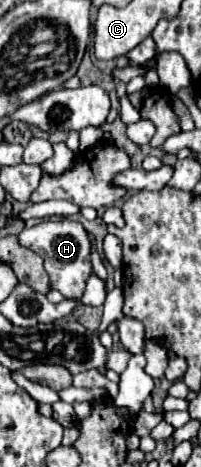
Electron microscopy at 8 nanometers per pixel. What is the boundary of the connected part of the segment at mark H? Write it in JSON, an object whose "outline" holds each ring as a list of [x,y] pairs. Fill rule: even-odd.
{"outline":[[[66,219],[62,223],[42,223],[42,225],[24,229],[18,235],[18,239],[24,247],[32,249],[44,259],[44,267],[50,275],[52,289],[58,289],[66,299],[78,301],[82,297],[86,279],[92,273],[92,265],[90,265],[90,237],[78,221]]]}

